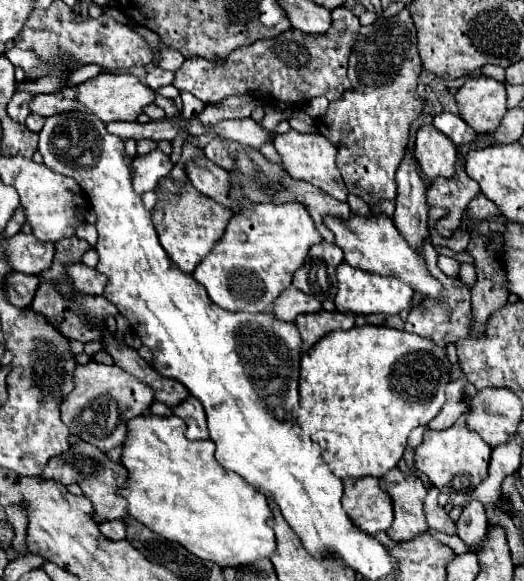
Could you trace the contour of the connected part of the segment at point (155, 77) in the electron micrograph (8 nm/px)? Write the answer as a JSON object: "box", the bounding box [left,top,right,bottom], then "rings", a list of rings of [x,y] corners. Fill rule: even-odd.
{"box":[145,68,173,90],"rings":[[[153,68],[153,70],[147,72],[147,82],[145,84],[151,90],[157,90],[161,86],[169,86],[171,82],[173,82],[173,72],[167,72],[163,68]]]}

